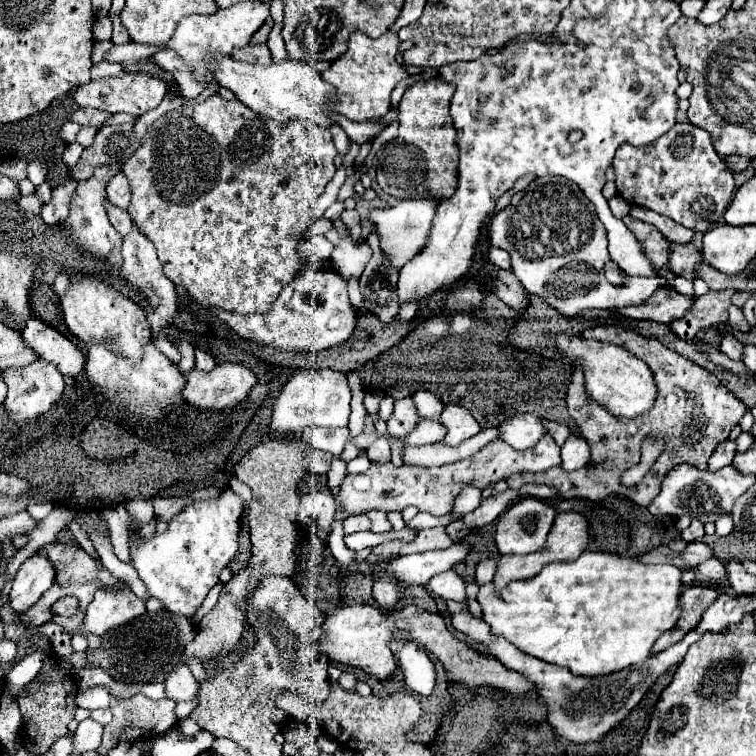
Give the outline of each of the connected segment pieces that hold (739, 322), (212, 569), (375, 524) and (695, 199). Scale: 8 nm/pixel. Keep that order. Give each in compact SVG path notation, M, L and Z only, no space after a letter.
M730 305L728 313L730 313L730 317L728 317L728 325L730 325L730 327L734 327L734 329L738 329L738 331L742 331L742 333L748 333L748 331L752 329L750 323L746 321L746 317L742 315L742 309Z
M232 489L220 493L218 499L194 501L168 523L168 531L154 535L150 541L136 541L130 533L132 563L144 581L150 597L162 601L166 611L192 619L212 585L220 579L220 571L238 551L240 517L244 511L242 497Z
M368 511L366 515L368 515L370 521L372 521L372 531L382 533L382 531L390 531L390 529L392 529L390 521L386 519L386 513L382 513L382 511Z
M676 123L674 129L670 129L658 141L644 147L622 145L618 157L614 159L614 171L616 171L618 195L624 201L628 201L630 205L638 205L662 213L674 219L676 223L692 229L694 233L706 233L714 225L718 225L734 195L734 177L732 173L726 173L726 169L722 169L722 159L712 149L710 133L690 123Z

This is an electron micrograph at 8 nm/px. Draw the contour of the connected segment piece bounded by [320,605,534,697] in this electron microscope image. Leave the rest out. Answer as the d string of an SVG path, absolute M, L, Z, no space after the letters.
M348 605L348 607L336 609L324 617L324 631L326 631L326 635L322 637L320 647L326 653L330 653L332 661L358 667L358 669L366 671L368 675L376 677L378 681L386 681L386 679L394 677L398 663L390 651L390 639L396 633L404 633L406 637L416 641L422 649L426 649L432 659L442 663L446 677L452 683L464 685L466 689L478 689L482 685L488 685L488 687L506 691L514 697L524 697L530 691L534 691L534 685L520 673L506 669L500 661L496 661L492 657L484 657L484 655L476 653L474 649L470 649L466 643L458 641L450 633L442 615L428 613L424 609L418 609L416 605L408 605L396 613L394 611L382 613L380 609L370 607L370 605Z

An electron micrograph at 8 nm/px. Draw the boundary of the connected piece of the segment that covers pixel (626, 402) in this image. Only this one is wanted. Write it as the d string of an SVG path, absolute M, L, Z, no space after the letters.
M562 337L562 341L558 341L558 345L562 345L562 349L566 349L564 359L570 363L576 363L578 355L582 355L586 389L588 389L590 397L594 401L598 401L600 405L604 405L610 413L614 413L618 417L636 417L636 415L644 413L646 409L650 409L650 405L654 405L656 389L654 389L654 379L652 379L650 369L636 357L630 357L630 353L626 353L622 347L614 347L610 343L600 343L594 339L588 341L582 337L570 337L570 341L566 341L566 337Z

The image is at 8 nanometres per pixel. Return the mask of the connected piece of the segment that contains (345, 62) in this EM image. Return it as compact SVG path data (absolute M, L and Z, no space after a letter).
M354 33L350 37L348 51L338 57L322 73L324 81L328 81L338 91L338 113L352 119L352 121L370 121L380 119L390 111L390 93L396 87L396 83L404 77L408 77L406 69L398 63L398 45L400 39L394 33L386 33L378 39L366 37L364 33Z

